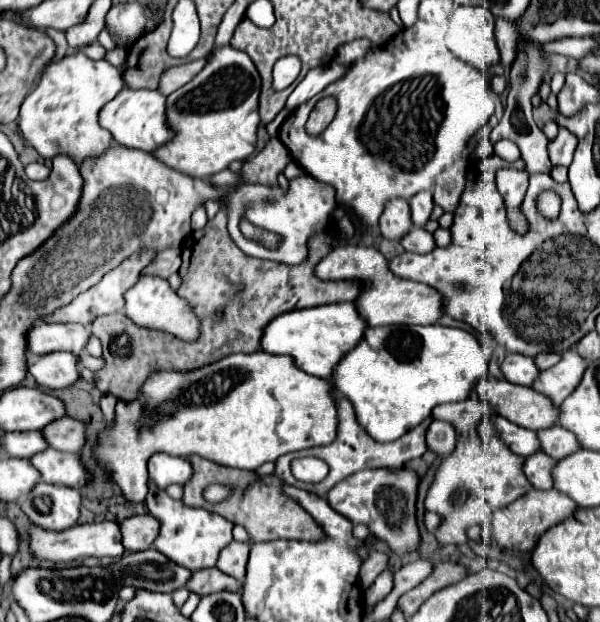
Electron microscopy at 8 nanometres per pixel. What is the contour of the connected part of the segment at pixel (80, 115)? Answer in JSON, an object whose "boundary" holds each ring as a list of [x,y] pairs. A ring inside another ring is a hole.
{"boundary":[[[74,53],[58,61],[50,61],[42,71],[36,89],[20,107],[18,123],[26,143],[44,159],[66,153],[80,163],[86,157],[102,155],[112,143],[112,135],[98,125],[98,111],[114,99],[122,87],[124,79],[120,69],[112,67],[106,59],[92,61],[84,53]]]}

